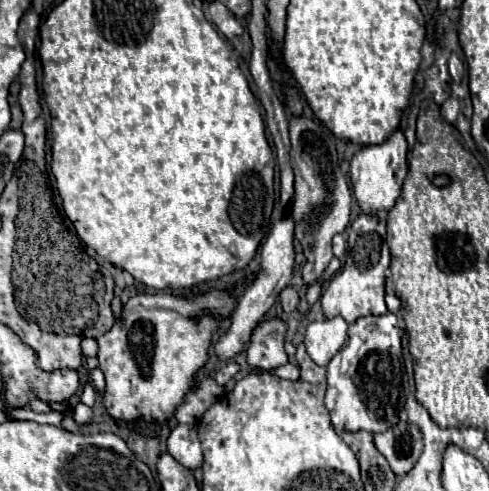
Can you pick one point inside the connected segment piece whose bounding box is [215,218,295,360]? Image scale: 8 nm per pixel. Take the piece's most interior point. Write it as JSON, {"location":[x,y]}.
{"location":[276,272]}

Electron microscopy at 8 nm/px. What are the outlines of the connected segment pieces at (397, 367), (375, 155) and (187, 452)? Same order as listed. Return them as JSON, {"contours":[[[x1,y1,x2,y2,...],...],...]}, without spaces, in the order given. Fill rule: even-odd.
{"contours":[[[387,312,381,316,367,316,359,318,355,324,349,326,349,340,347,344,337,352,337,356,327,366,327,394,325,394,325,406,331,416,331,426,337,432,381,432,389,430,389,426,395,426,399,420,399,412,405,408,405,398,409,394,409,382,407,374,403,370,401,360,401,328,397,322,397,316]],[[403,130,393,132,389,140,383,144,361,148,351,160,351,182,363,212,383,214,391,210,395,206,395,200,401,194,405,176,407,176,407,138]],[[177,424,169,434,167,452,187,470,195,470,203,466,203,452,195,426]]]}

